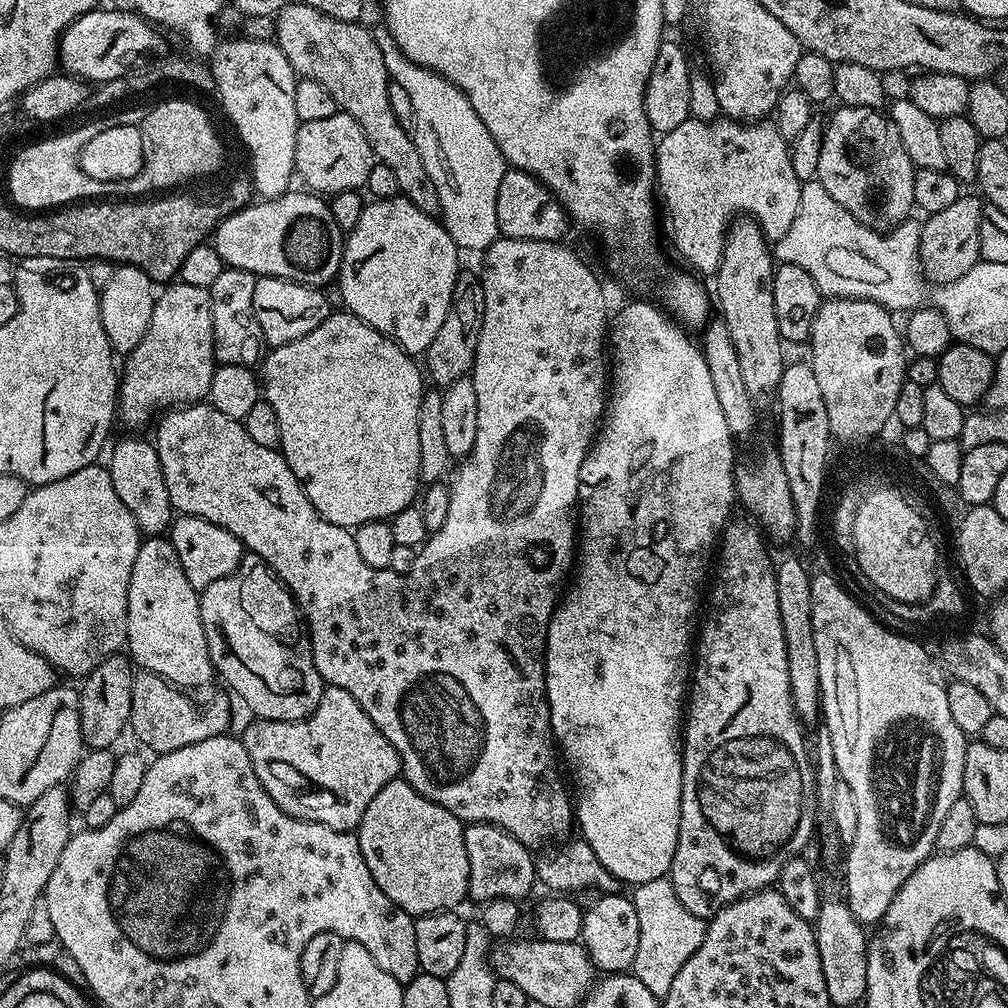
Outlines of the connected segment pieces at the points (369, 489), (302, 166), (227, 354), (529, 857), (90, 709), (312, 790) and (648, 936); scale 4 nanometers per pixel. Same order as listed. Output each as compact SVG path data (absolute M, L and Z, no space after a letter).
M347 310L339 311L329 314L321 324L314 326L314 330L310 330L310 334L302 334L302 338L298 338L294 342L286 342L282 346L272 348L263 357L262 396L274 406L274 414L278 414L278 430L282 430L279 451L283 452L294 478L298 478L300 487L304 489L306 498L314 506L314 510L318 510L318 514L322 518L326 518L326 522L334 522L334 526L355 530L366 522L391 521L392 517L398 514L398 510L413 507L414 501L421 491L422 481L418 462L418 410L422 406L426 380L422 375L421 365L419 368L412 361L415 359L409 353L402 351L391 338L382 335L366 322L359 320L354 313Z
M336 111L330 118L319 122L300 124L296 130L295 171L305 180L307 187L316 194L355 192L363 189L370 178L374 157L362 126L350 114Z
M225 266L208 289L212 303L212 341L220 364L252 368L261 363L266 352L264 335L254 318L254 286L258 277L252 272Z
M470 824L464 829L466 858L470 862L468 896L477 902L510 898L519 901L532 887L537 887L536 856L529 845L518 842L496 824Z
M117 654L115 656L107 656L102 663L94 666L94 670L90 670L88 675L83 677L82 683L79 685L80 693L80 725L82 726L82 734L85 745L89 749L111 749L112 745L125 732L130 722L130 702L132 701L132 681L134 679L134 664L127 655Z
M325 687L316 709L306 720L251 721L242 733L246 754L250 754L250 766L258 774L258 782L274 798L276 805L286 814L306 822L318 822L334 830L350 832L359 829L362 814L370 806L370 798L382 790L382 786L401 775L398 750L390 746L386 734L370 722L366 710L354 702L354 694L341 688Z
M669 877L637 885L633 892L631 902L638 915L639 940L630 970L640 982L649 987L652 994L662 1000L669 993L676 973L702 944L707 921L686 910Z

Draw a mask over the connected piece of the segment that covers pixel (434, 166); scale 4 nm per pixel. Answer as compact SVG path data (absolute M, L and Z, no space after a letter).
M373 27L371 33L374 42L378 42L378 50L382 50L382 62L386 62L389 81L402 86L414 106L412 139L418 146L418 154L422 154L422 162L426 162L430 182L434 182L438 190L438 214L444 229L450 238L454 238L457 248L465 253L487 252L500 236L496 199L498 185L506 171L502 150L498 150L490 130L486 130L486 122L478 118L470 98L466 98L462 89L440 73L406 58L387 28Z

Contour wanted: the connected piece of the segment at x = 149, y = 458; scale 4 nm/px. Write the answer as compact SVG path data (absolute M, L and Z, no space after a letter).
M148 439L120 440L114 444L111 445L112 457L106 460L106 467L118 498L122 498L126 510L134 514L134 522L145 537L164 536L172 527L174 509L170 493L166 490L166 478L162 478L162 462L155 443Z

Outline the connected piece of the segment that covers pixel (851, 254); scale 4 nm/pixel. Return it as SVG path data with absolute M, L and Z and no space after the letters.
M819 180L801 183L798 214L782 239L775 241L777 261L802 266L818 286L821 297L858 298L881 304L893 314L911 313L928 296L929 281L920 268L919 223L909 218L891 232L875 232L858 222L846 206L838 206Z

